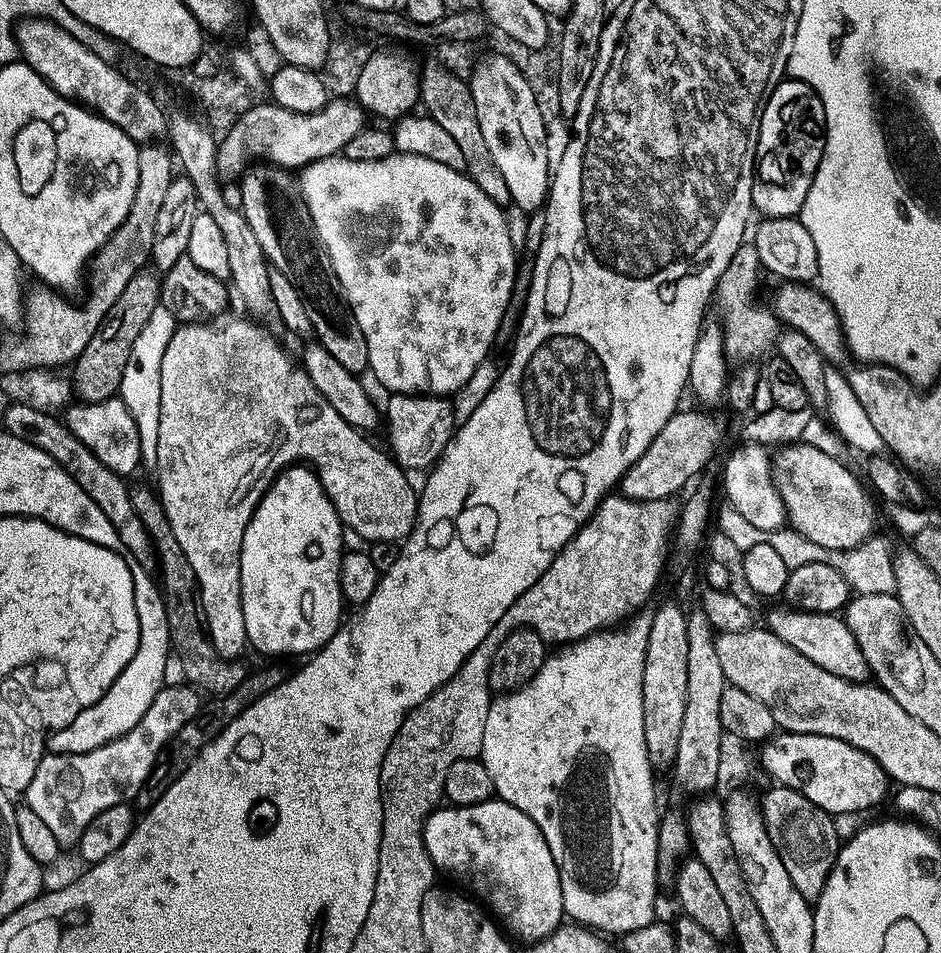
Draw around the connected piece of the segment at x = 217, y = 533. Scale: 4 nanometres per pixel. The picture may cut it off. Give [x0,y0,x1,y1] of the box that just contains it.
[155,319,420,660]

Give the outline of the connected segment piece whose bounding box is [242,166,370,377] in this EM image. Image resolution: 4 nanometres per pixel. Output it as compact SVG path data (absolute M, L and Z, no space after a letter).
M275 166L264 167L253 167L242 177L243 214L250 226L254 226L254 234L269 265L286 274L294 290L298 290L298 298L302 298L302 306L310 318L315 339L330 350L330 355L341 366L346 366L350 374L363 377L369 371L370 346L366 346L366 334L362 334L362 326L358 326L354 318L352 305L344 297L342 282L338 282L338 274L316 237L300 185L294 178L292 181L291 171Z

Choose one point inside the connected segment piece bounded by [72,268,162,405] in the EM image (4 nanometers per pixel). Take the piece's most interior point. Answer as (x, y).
(98, 375)

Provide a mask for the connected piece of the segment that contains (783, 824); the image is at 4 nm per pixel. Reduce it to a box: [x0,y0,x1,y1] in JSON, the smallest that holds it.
[762,786,842,902]

